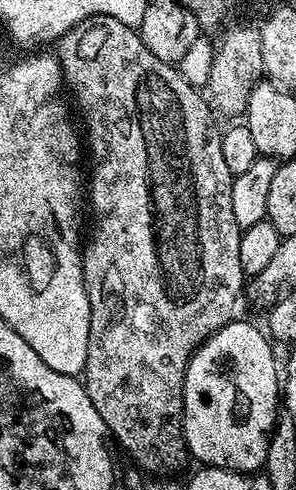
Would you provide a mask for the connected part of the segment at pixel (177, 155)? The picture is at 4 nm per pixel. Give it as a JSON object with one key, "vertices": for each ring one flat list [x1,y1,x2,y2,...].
{"vertices":[[91,16,91,17,90,17,90,18,86,18,86,19,85,19,85,20,83,20,83,21,82,21,82,22,78,22,78,23,77,23,77,24,75,24,75,25,74,25,74,27,72,27,72,28,71,28,71,30,70,30,70,31,68,31,68,32,67,32,67,34,66,34,66,35,64,35,64,36,62,36,62,37,59,37,59,40,58,40,58,43,57,43,57,44,56,44,56,45,55,45,55,47,56,47,56,46,57,46,57,48,56,48,56,49,54,49,54,55,55,55,55,57,56,57,56,59,57,59,57,60,59,60,59,62,60,62,60,69,61,69,61,70,62,70,62,74,63,74,63,75,64,75,64,83,65,83,65,85,66,85,66,88,67,88,67,91,69,91,69,90,70,90,70,91,72,91,72,96,73,96,73,98,74,98,74,99,76,99,76,104,77,104,77,106,78,106,78,107,80,107,80,116,81,116,81,118,82,118,82,119,84,119,84,128,83,128,83,124,82,124,82,132,83,132,83,135,84,135,84,136,85,136,85,137,86,137,86,152,87,152,87,155,88,155,88,152,89,152,89,154,90,154,90,155,92,155,92,176,91,176,91,172,90,172,90,179,89,179,89,180,88,180,88,181,87,181,87,184,86,184,86,196,87,196,87,199,88,199,88,200,89,200,89,201,90,201,90,208,91,208,91,204,92,204,92,216,93,216,93,218,94,218,94,219,96,219,96,221,94,221,94,222,93,222,93,224,92,224,92,237,90,237,90,238,89,238,89,240,88,240,88,237,87,237,87,240,86,240,86,243,85,243,85,244,84,244,84,245,83,245,83,248,82,248,82,255,83,255,83,257,84,257,84,285,85,285,85,286,86,286,86,294,87,294,87,295,88,295,88,297,89,297,89,298,90,298,90,342,89,342,89,343,88,343,88,357,87,357,87,358,86,358,86,366,85,366,85,367,84,367,84,371,83,371,83,373,82,373,82,383,83,383,83,386,84,386,84,389,85,389,85,390,86,390,86,394,87,394,87,395,88,395,88,397,89,397,89,398,90,398,90,402,94,402,94,410,98,410,98,414,102,414,102,422,106,422,106,426,107,426,107,427,108,427,108,433,110,433,110,434,111,434,111,436,112,436,112,438,113,438,113,440,115,440,115,441,116,441,116,443,117,443,117,445,119,445,119,447,120,447,120,448,121,448,121,449,123,449,123,451,124,451,124,452,125,452,125,453,126,453,126,456,127,456,127,459,128,459,128,460,129,460,129,461,131,461,131,463,132,463,132,464,133,464,133,465,135,465,135,467,136,467,136,468,137,468,137,469,140,469,140,470,143,470,143,471,144,471,144,472,145,472,145,473,147,473,147,472,146,472,146,471,148,471,148,472,156,472,156,473,152,473,152,474,168,474,168,473,171,473,171,472,168,472,168,471,170,471,170,470,171,470,171,468,176,468,176,467,178,467,178,466,179,466,179,464,180,464,180,463,182,463,182,462,183,462,183,460,184,460,184,456,185,456,185,460,186,460,186,449,185,449,185,447,184,447,184,429,183,429,183,427,182,427,182,417,183,417,183,414,184,414,184,375,185,375,185,374,186,374,186,366,187,366,187,365,188,365,188,363,189,363,189,362,190,362,190,358,191,358,191,357,192,357,192,355,193,355,193,354,194,354,194,353,196,353,196,351,197,351,197,350,198,350,198,349,200,349,200,348,201,348,201,346,202,346,202,345,204,345,204,343,205,343,205,342,206,342,206,338,210,338,210,337,211,337,211,336,212,336,212,335,213,335,213,334,215,334,215,333,216,333,216,331,218,331,218,329,220,329,220,328,221,328,221,327,222,327,222,326,226,326,226,325,227,325,227,324,228,324,228,323,230,323,230,322,231,322,231,320,232,320,232,319,233,319,233,318,234,318,234,317,235,317,235,316,236,316,236,315,237,315,237,312,236,312,236,299,238,299,238,298,239,298,239,296,240,296,240,291,242,291,242,290,243,290,243,288,244,288,244,283,246,283,246,277,245,277,245,275,244,275,244,271,243,271,243,270,242,270,242,258,238,258,238,246,239,246,239,245,240,245,240,233,241,233,241,231,242,231,242,229,241,229,241,228,240,228,240,227,239,227,239,226,238,226,238,222,234,222,234,209,233,209,233,206,232,206,232,204,231,204,231,203,230,203,230,190,231,190,231,189,232,189,232,182,233,182,233,179,234,179,234,178,233,178,233,177,232,177,232,175,231,175,231,174,230,174,230,169,229,169,229,168,227,168,227,166,226,166,226,161,224,161,224,160,223,160,223,159,222,159,222,142,221,142,221,141,220,141,220,137,221,137,221,135,222,135,222,132,221,132,221,129,220,129,220,128,219,128,219,127,218,127,218,128,217,128,217,129,216,129,216,128,215,128,215,126,214,126,214,125,212,125,212,116,213,116,213,117,214,117,214,112,213,112,213,109,212,109,212,108,211,108,211,107,210,107,210,104,209,104,209,101,208,101,208,100,207,100,207,99,205,99,205,97,204,97,204,96,203,96,203,95,201,95,201,93,200,93,200,92,199,92,199,91,198,91,198,90,197,90,197,89,196,89,196,88,195,88,195,87,194,87,194,86,190,86,190,82,186,82,186,78,182,78,182,76,181,76,181,74,180,74,180,72,179,72,179,71,178,71,178,70,177,70,177,69,176,69,176,68,175,68,175,67,173,67,173,65,170,65,170,64,167,64,167,63,166,63,166,62,162,62,162,58,154,58,154,54,150,54,150,50,146,50,146,42,142,42,142,38,141,38,141,37,140,37,140,33,139,33,139,31,137,31,137,29,135,29,135,28,131,28,131,27,130,27,130,26,126,26,126,22,118,22,118,18,110,18,110,17,109,17,109,16]]}

